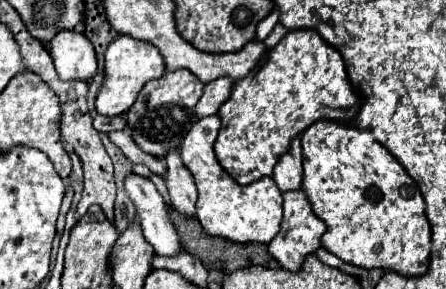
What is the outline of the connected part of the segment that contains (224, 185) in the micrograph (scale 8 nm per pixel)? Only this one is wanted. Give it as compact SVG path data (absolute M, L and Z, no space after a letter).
M217 115L203 117L191 127L181 145L183 165L191 171L199 191L197 219L209 235L237 243L249 243L249 241L269 243L279 233L281 225L281 215L283 215L281 191L275 187L275 181L271 177L263 177L251 185L239 185L235 179L227 175L227 171L217 163L217 157L213 153L213 143L217 139L219 127L221 119Z

